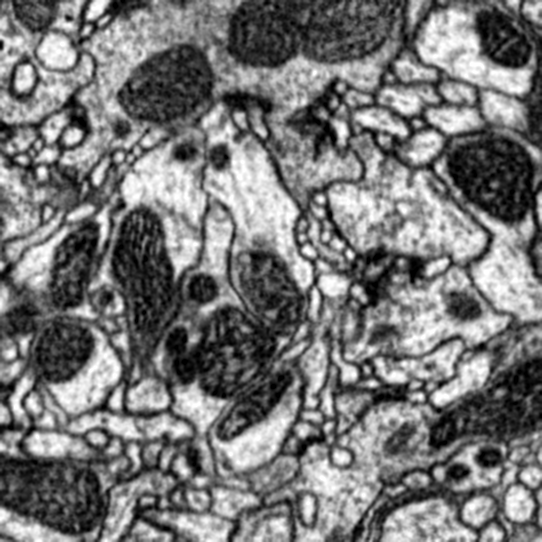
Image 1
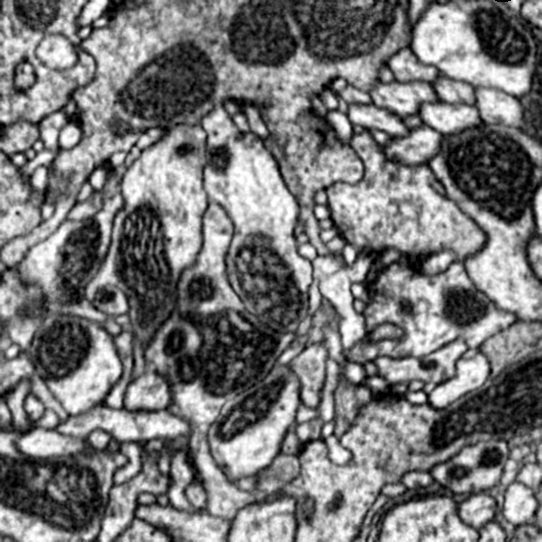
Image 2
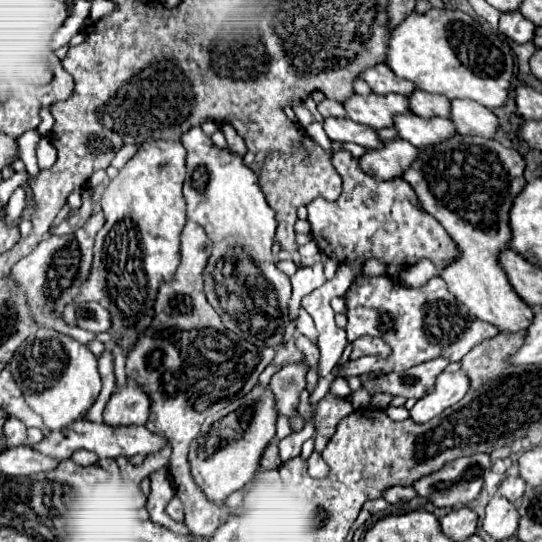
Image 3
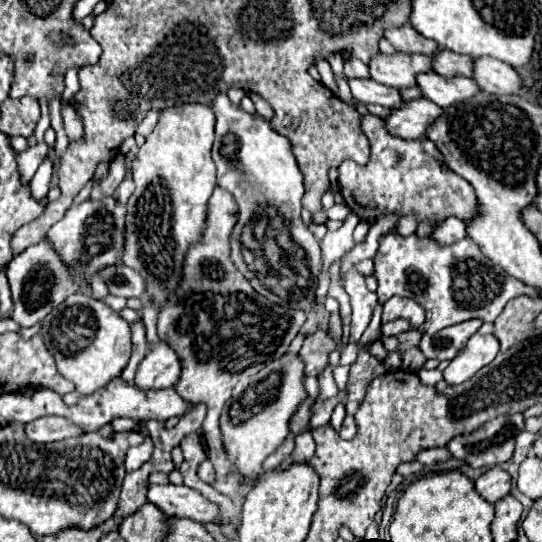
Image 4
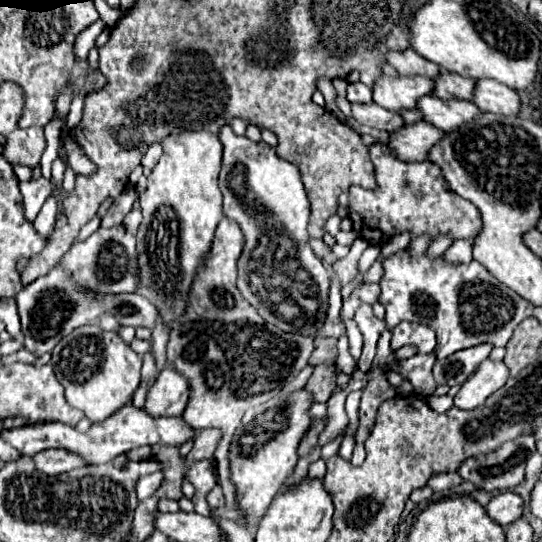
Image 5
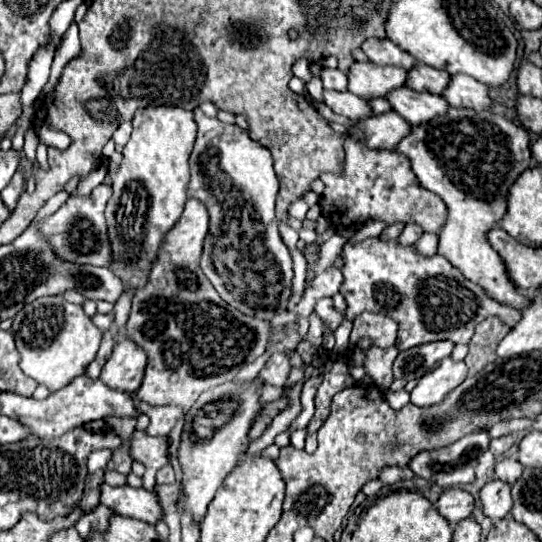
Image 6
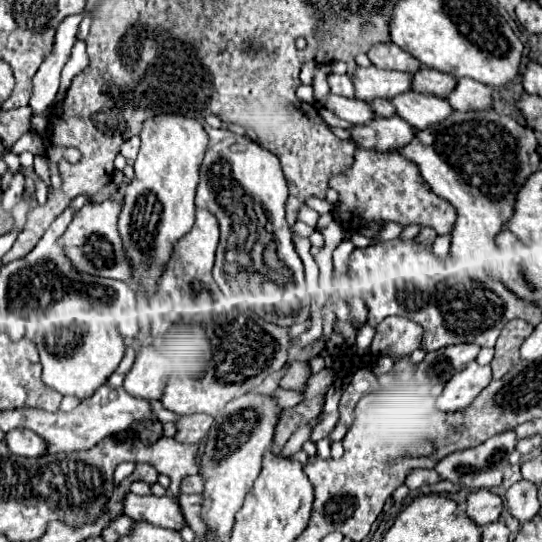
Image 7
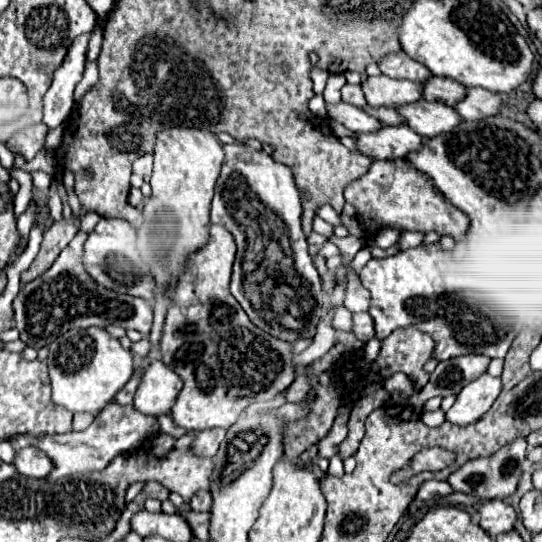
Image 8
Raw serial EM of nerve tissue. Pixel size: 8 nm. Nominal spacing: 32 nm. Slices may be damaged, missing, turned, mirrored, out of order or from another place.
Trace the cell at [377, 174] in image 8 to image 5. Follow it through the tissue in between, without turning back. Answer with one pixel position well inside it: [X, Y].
[409, 197]

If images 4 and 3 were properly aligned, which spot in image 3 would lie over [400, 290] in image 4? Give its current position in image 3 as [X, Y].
[369, 328]

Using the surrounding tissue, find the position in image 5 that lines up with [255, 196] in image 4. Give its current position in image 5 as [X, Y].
[262, 224]

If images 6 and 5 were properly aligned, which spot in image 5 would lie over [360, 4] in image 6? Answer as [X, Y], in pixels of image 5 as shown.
[379, 14]

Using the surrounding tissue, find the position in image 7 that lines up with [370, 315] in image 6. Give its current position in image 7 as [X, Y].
[393, 320]

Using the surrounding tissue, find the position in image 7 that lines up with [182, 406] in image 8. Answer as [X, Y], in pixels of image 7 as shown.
[172, 388]

